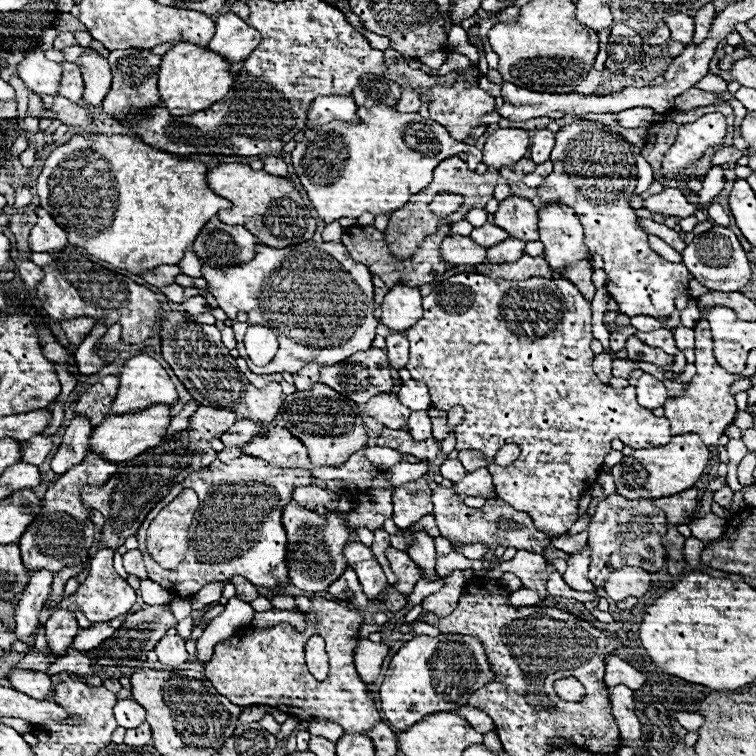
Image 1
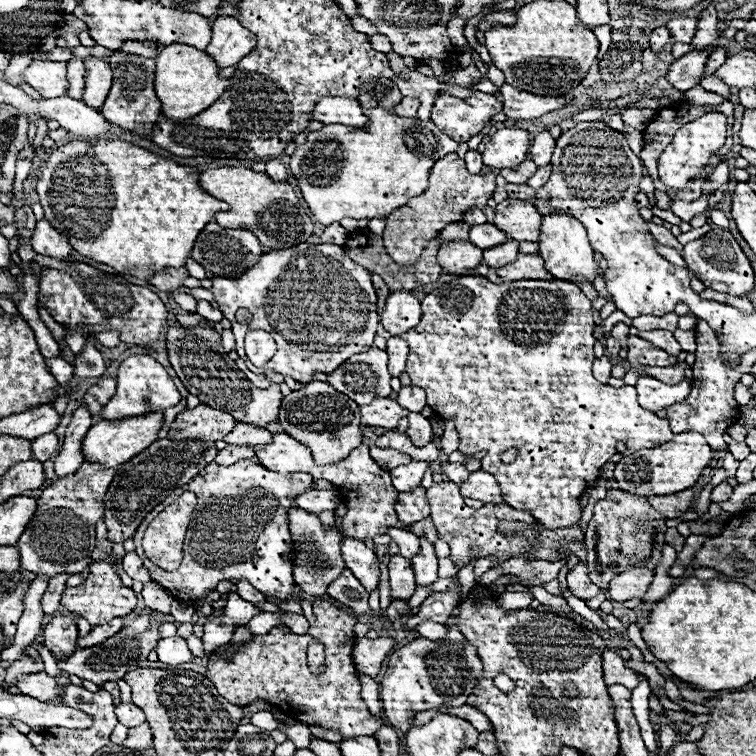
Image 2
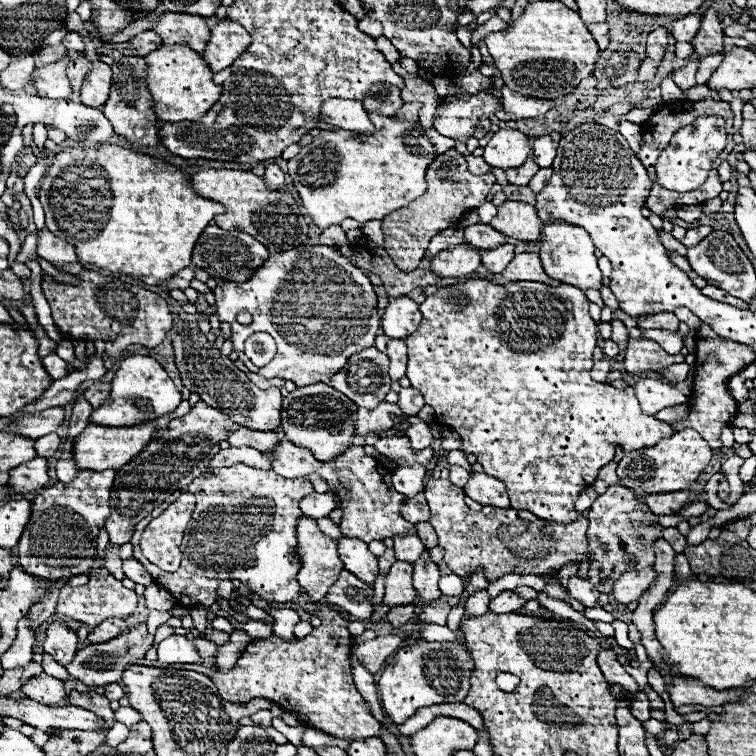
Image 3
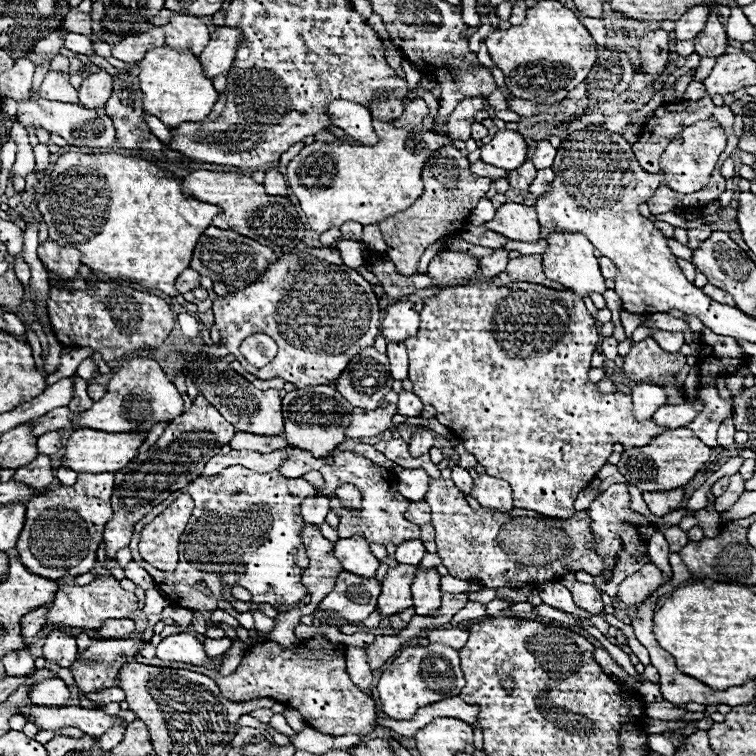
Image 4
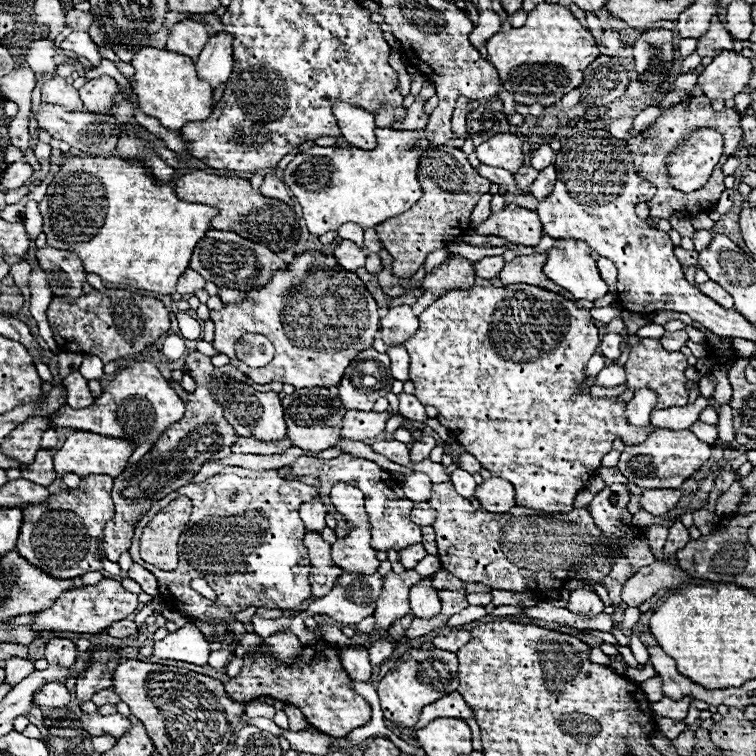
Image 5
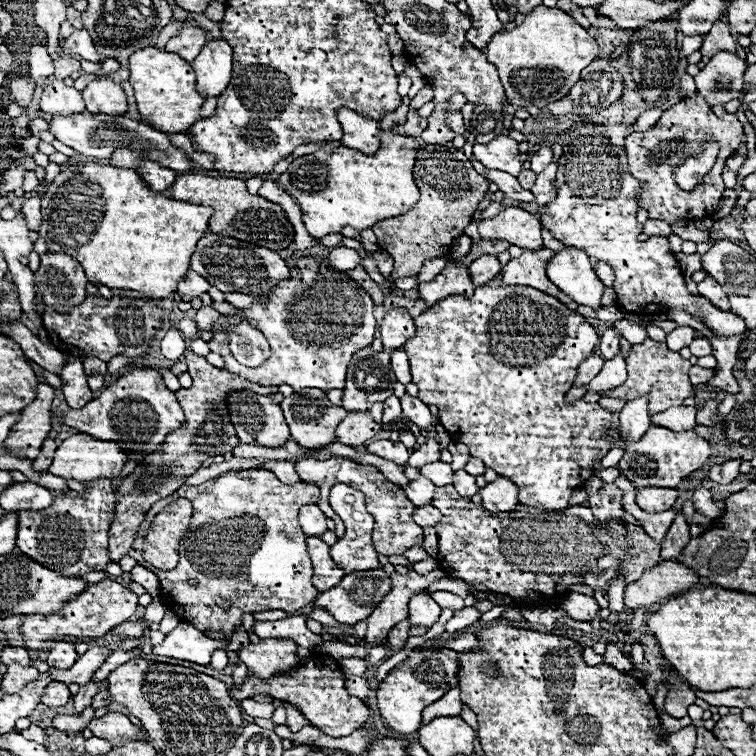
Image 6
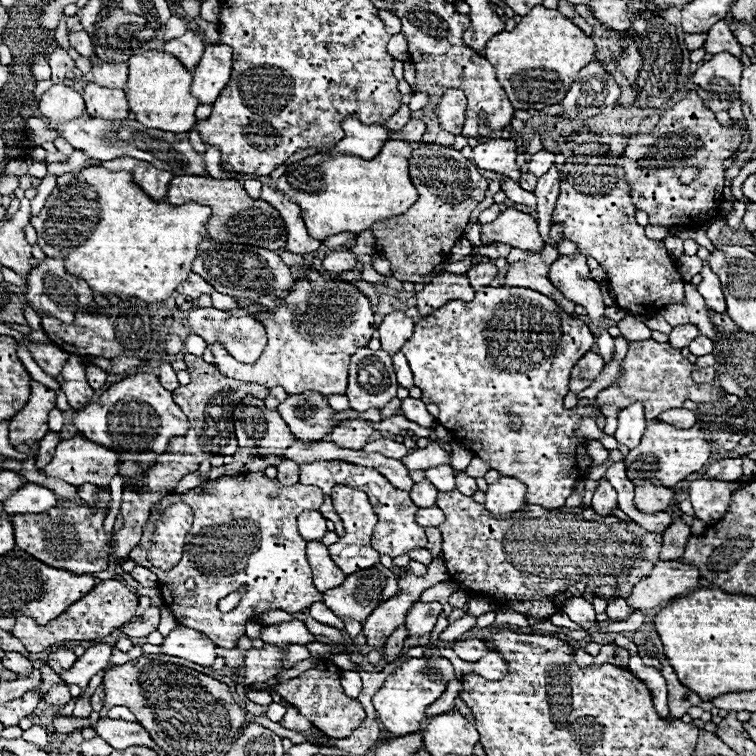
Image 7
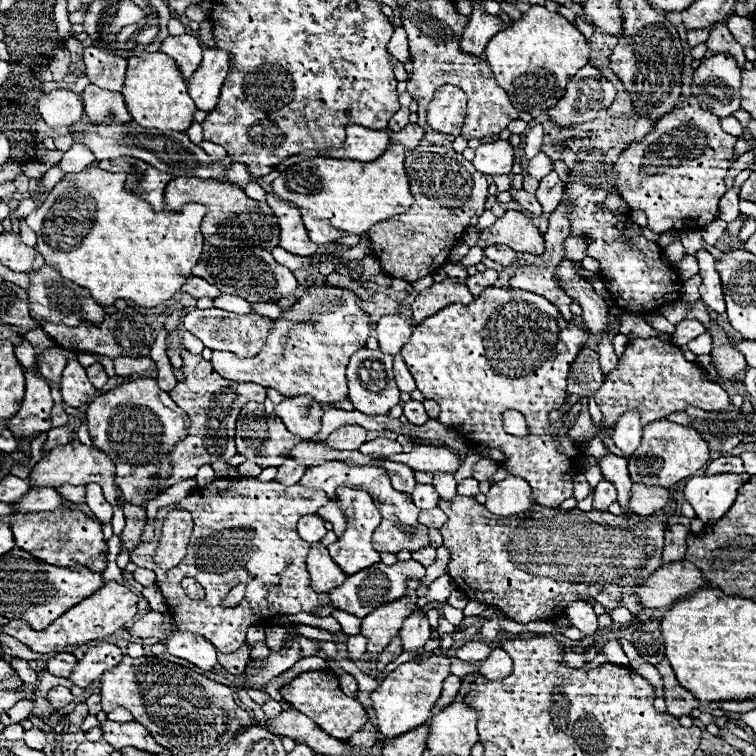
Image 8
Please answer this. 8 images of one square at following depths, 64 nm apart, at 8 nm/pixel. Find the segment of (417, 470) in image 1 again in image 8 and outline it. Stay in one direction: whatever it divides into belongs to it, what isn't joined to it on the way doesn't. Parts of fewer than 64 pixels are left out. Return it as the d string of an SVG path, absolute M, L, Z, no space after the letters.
M418 484L416 490L412 492L412 500L418 508L428 510L428 508L436 508L438 506L438 492L434 490L434 486L430 484Z

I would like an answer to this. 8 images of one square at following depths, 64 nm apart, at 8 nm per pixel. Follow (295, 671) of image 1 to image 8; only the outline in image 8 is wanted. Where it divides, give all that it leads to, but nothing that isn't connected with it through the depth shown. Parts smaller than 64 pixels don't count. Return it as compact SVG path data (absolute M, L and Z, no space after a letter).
M316 670L316 672L300 674L290 684L282 686L280 694L292 708L296 708L302 714L306 714L308 718L312 718L324 732L328 732L330 736L334 736L338 740L352 738L352 734L358 732L368 722L368 714L366 714L364 706L360 706L354 698L346 696L340 690L338 678L330 670Z

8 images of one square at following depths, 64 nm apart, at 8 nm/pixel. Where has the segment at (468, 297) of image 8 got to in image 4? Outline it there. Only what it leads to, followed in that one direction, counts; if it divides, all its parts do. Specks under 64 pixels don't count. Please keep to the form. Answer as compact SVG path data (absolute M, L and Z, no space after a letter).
M444 250L438 258L434 258L428 266L428 276L432 280L432 286L444 288L446 280L468 280L476 274L478 260L472 256L466 256L462 252Z

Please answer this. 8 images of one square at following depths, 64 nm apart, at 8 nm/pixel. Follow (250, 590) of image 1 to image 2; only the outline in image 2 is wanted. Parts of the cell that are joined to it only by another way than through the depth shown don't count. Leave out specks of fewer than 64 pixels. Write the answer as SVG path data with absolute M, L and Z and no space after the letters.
M240 580L240 582L238 582L238 594L240 594L242 600L248 600L248 602L252 604L260 604L260 602L266 600L266 598L260 596L260 592L256 592L256 588L252 588L252 585L246 582L246 580Z

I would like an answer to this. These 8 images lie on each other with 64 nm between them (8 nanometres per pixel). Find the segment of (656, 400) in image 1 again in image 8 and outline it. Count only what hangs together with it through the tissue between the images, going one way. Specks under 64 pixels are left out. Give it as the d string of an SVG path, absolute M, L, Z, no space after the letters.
M626 412L626 416L620 416L612 440L616 448L622 452L622 458L630 458L632 452L640 446L640 428L642 424L636 412Z

